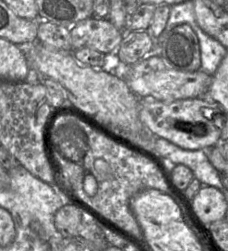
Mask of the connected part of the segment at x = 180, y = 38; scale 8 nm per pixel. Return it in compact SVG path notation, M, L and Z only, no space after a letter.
M180 24L157 38L158 55L175 70L194 72L201 69L198 38L188 24Z

